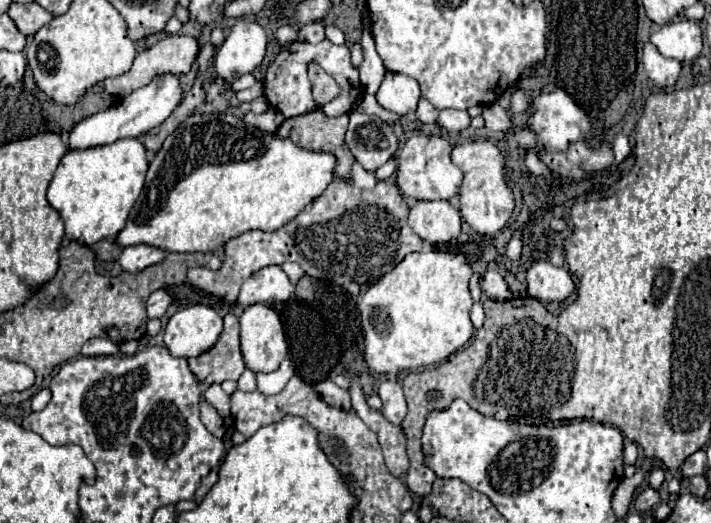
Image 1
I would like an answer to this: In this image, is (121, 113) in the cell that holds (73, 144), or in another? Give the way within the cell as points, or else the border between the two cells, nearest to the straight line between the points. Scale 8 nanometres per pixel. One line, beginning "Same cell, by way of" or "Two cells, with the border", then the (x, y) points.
Same cell, by way of (97, 129)

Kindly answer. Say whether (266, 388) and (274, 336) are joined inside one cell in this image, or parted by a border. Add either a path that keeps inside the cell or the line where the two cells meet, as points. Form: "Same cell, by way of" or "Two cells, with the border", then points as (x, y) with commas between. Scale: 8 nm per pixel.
Two cells, with the border (256, 375), (257, 373), (275, 372), (278, 368), (280, 368), (280, 364), (282, 364), (282, 362), (287, 357), (289, 357)

